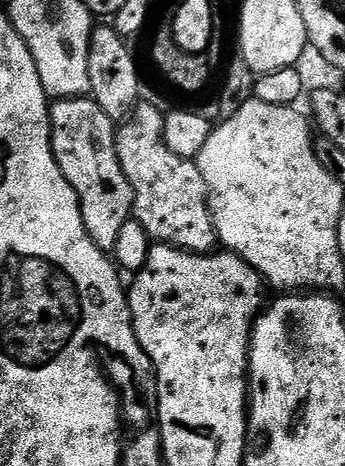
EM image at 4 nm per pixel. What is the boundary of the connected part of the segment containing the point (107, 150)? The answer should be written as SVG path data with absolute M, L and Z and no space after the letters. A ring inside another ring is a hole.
M91 97L62 98L51 103L52 111L52 151L74 192L80 201L82 220L86 224L86 232L90 240L99 250L110 252L114 243L118 241L118 232L122 224L130 221L132 214L132 185L126 180L126 176L120 167L120 161L116 155L117 127L108 118L106 112L94 102Z

